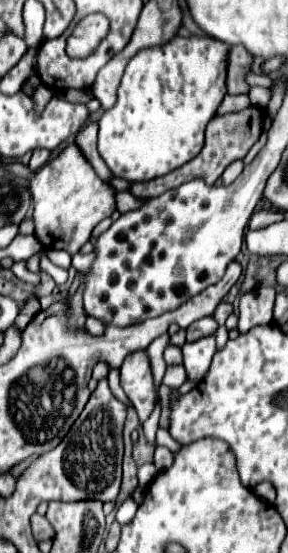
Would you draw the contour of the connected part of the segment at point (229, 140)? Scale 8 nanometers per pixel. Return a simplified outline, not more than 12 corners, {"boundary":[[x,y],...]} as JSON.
{"boundary":[[264,109],[216,115],[202,151],[170,175],[134,183],[158,197],[182,183],[214,185],[262,135]]}

